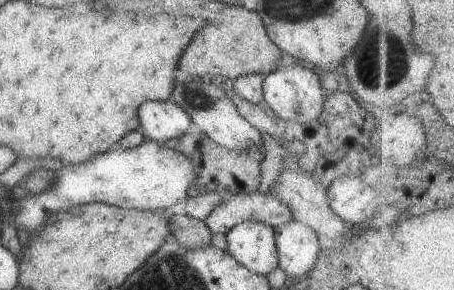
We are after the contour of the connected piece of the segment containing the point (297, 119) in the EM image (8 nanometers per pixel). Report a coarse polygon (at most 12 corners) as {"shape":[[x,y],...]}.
{"shape":[[279,65],[263,80],[264,103],[281,121],[304,124],[327,92],[303,65]]}

